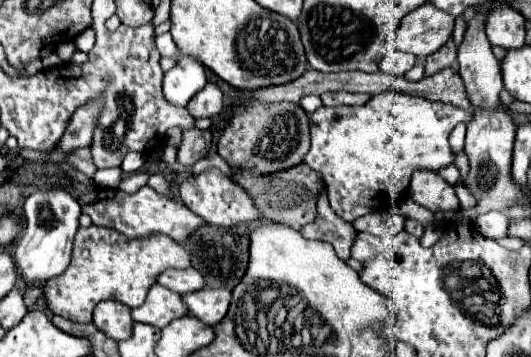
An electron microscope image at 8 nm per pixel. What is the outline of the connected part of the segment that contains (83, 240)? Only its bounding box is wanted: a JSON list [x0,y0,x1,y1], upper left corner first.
[43,226,189,324]

